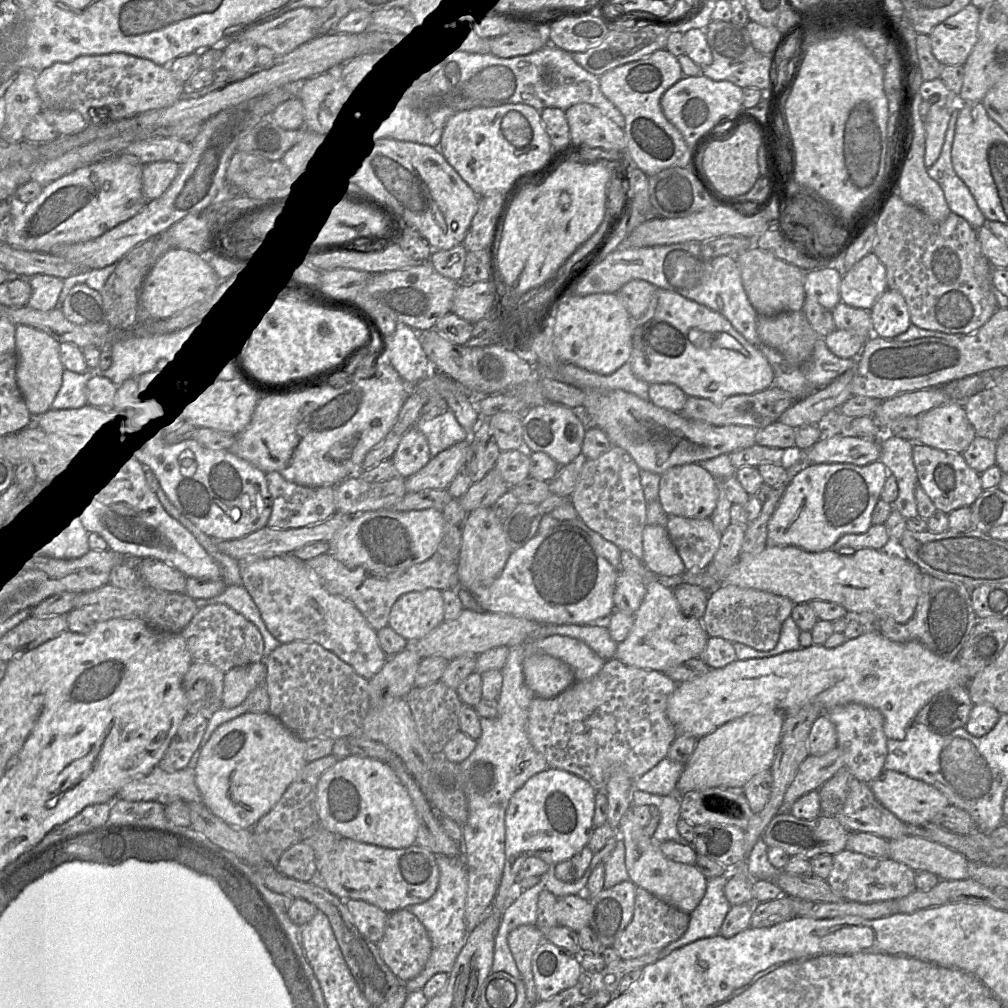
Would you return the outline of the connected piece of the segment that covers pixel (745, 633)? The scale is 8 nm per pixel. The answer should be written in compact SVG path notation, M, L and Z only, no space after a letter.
M722 585L710 591L702 622L709 638L723 638L758 651L770 651L778 644L782 625L791 617L794 606L790 599L769 592Z

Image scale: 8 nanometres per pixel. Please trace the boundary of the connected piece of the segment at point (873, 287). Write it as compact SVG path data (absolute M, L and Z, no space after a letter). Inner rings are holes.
M871 252L842 275L839 295L844 304L869 311L887 289L885 266Z

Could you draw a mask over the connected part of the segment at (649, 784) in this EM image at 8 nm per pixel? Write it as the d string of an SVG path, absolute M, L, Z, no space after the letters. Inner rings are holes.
M665 757L655 767L637 779L633 788L656 795L670 795L676 791L676 783L684 768L685 764Z

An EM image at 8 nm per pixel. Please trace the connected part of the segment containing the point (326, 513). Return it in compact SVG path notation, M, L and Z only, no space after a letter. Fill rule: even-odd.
M275 471L266 473L266 481L271 498L271 515L266 527L275 529L301 528L325 521L336 512L336 486L302 486L287 481Z

